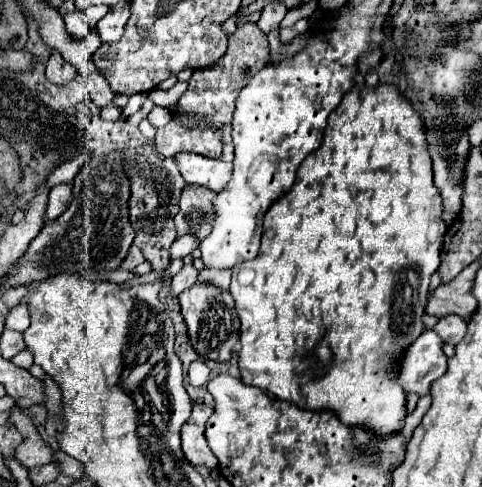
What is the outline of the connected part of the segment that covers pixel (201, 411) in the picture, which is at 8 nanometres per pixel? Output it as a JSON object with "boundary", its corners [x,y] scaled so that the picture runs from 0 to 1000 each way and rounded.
{"boundary":[[[400,830],[400,846],[396,846],[392,862],[376,879],[376,916],[380,916],[384,940],[400,957],[425,953],[425,961],[434,961],[434,965],[446,961],[446,953],[450,953],[446,936],[425,903],[425,867],[434,862],[438,850],[442,850],[438,830]]]}

